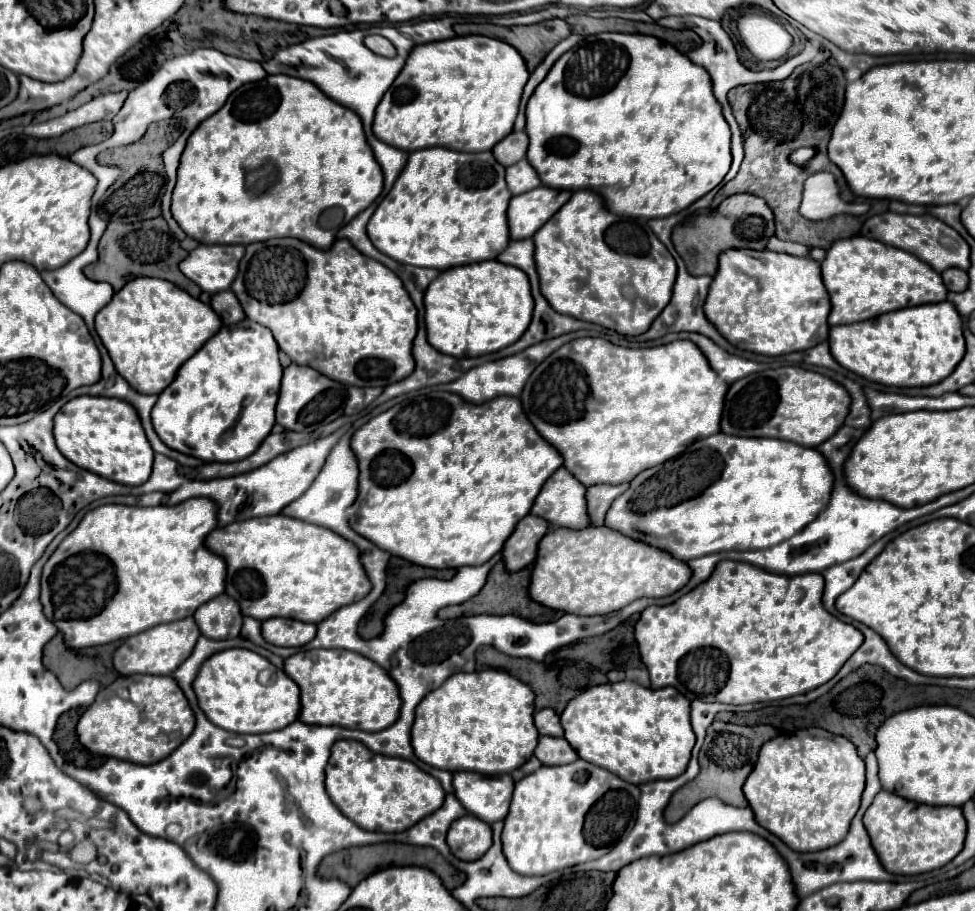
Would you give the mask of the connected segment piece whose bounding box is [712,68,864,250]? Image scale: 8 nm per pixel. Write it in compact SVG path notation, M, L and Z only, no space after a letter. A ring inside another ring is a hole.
M796 68L782 82L748 84L748 86L734 88L728 94L728 100L730 100L730 106L740 130L746 132L744 152L748 158L744 158L736 178L732 178L728 184L724 184L718 190L718 194L712 200L712 208L716 208L724 198L732 194L748 192L748 194L756 194L768 200L768 206L774 210L774 216L776 216L776 236L782 240L794 240L810 248L826 250L834 240L854 236L864 218L852 218L844 214L842 218L812 222L798 214L802 182L806 180L806 176L814 172L822 172L822 170L828 170L836 176L838 186L842 190L842 198L846 202L858 200L848 188L840 168L830 162L828 150L826 150L828 140L832 136L832 126L838 120L844 106L844 88L846 88L846 78L844 78L842 68ZM800 146L816 148L814 164L806 164L802 168L790 164L788 160L790 152ZM762 154L764 154L762 160L754 160L756 156L762 156Z

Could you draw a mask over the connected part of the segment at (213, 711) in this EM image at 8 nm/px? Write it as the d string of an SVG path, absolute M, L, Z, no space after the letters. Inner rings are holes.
M230 648L210 656L194 680L194 692L210 722L236 734L264 734L282 730L284 726L296 722L300 714L298 684L284 670L246 648ZM262 670L270 672L268 684L258 682L258 674Z

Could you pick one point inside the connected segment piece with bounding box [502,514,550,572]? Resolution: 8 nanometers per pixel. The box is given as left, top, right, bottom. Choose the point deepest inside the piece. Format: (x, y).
(519, 551)

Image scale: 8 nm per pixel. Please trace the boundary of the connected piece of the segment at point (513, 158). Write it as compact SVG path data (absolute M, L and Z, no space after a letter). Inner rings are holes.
M512 132L492 148L492 154L494 154L494 158L500 160L500 164L510 166L510 164L522 160L526 156L526 150L528 150L526 132Z

